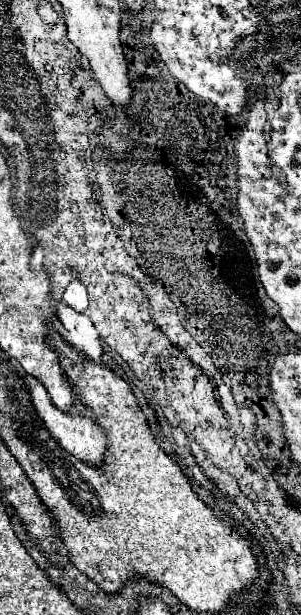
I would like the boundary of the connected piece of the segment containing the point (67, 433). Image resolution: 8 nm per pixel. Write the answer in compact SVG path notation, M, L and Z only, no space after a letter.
M29 377L29 381L25 381L27 387L29 387L29 393L31 393L31 399L33 399L33 405L39 413L39 417L43 419L43 423L47 425L47 429L53 433L53 437L59 441L59 445L63 445L63 449L71 455L77 455L93 465L99 465L103 461L103 455L105 455L105 433L101 431L101 427L97 427L89 417L83 417L83 415L77 415L77 413L61 413L51 401L49 401L49 395L45 391L45 387Z

